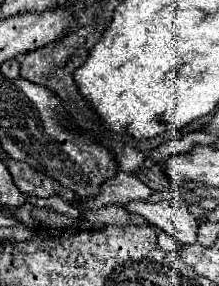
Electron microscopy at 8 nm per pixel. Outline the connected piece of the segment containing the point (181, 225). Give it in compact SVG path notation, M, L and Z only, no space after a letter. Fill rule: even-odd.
M164 199L158 203L148 201L130 201L122 205L126 211L142 215L150 223L158 225L160 229L168 231L178 243L192 245L196 243L196 231L198 231L198 219L190 213L188 205L180 199Z

